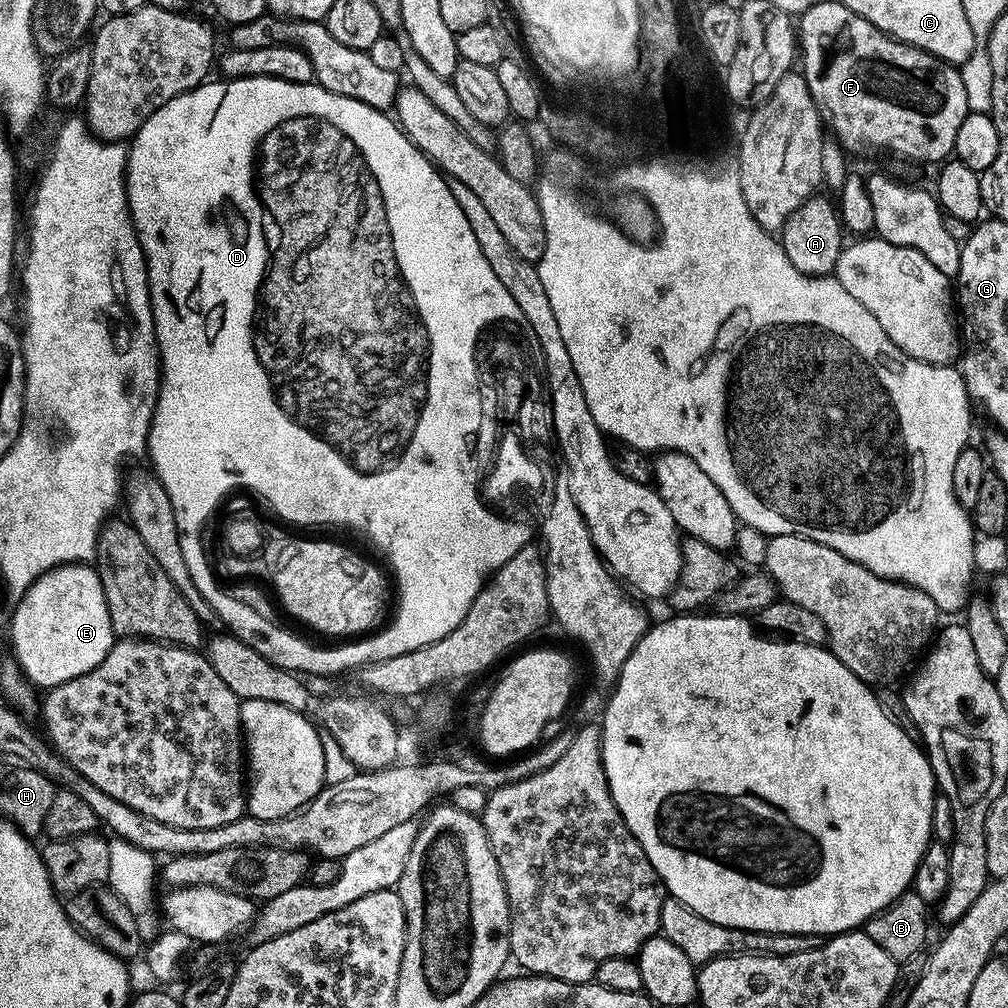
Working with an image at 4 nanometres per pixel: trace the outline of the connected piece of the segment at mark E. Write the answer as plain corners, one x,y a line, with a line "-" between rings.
87,563
52,568
40,575
16,604
10,626
13,657
25,679
37,689
56,688
89,673
115,644
101,578
95,567

